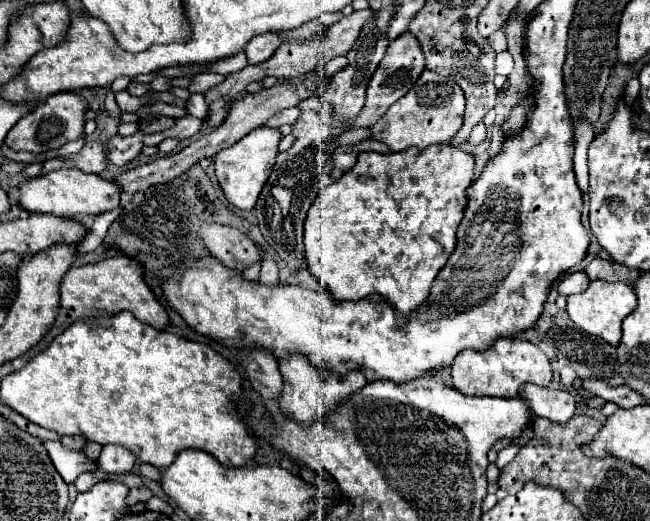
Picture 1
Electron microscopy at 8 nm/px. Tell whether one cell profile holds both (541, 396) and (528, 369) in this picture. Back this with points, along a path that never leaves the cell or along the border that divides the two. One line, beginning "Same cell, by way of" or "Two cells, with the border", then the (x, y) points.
Two cells, with the border (519, 396), (520, 391), (523, 389), (523, 386), (527, 384), (538, 385), (538, 387), (549, 387)

